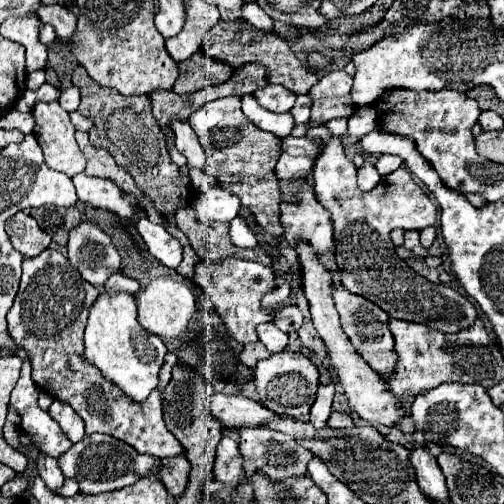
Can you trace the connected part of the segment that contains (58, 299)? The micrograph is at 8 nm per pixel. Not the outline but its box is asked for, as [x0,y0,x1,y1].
[8,248,184,458]

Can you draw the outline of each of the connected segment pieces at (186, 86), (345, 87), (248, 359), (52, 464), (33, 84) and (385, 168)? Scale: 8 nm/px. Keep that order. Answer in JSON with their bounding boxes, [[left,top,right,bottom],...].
[[172,50,232,94],[308,68,352,100],[240,342,270,368],[36,452,64,492],[26,70,46,90],[376,154,402,176]]

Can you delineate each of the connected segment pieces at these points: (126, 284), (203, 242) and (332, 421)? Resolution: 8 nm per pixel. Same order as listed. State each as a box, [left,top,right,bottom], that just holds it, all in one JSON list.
[[104,272,140,294],[176,208,272,266],[328,412,352,428]]

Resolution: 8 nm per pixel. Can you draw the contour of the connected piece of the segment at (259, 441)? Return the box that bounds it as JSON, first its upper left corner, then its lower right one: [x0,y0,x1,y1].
[240,426,312,480]

